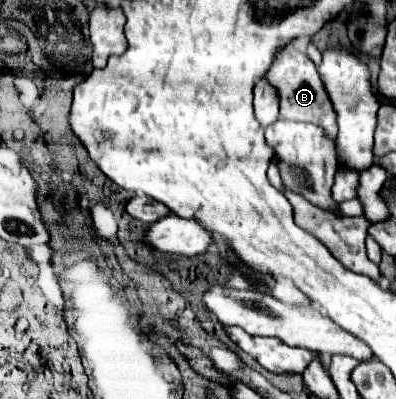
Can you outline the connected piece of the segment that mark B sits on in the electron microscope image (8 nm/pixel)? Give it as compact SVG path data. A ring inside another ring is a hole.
M306 37L291 40L291 44L281 50L281 56L277 56L277 64L273 64L273 68L267 72L267 80L273 80L273 84L277 84L281 92L281 118L297 120L297 122L313 122L319 128L323 128L327 138L335 142L337 118L335 118L329 94L325 92L323 80L317 72L317 66L307 56L308 43L309 40Z

